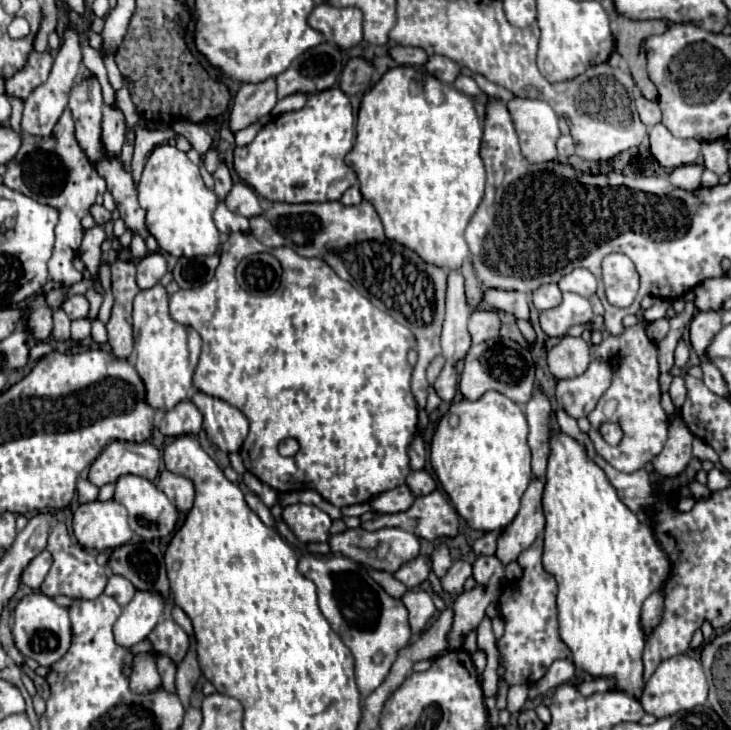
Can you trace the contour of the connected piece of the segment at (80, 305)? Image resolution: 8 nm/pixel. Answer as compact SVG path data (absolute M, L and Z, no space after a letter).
M72 296L64 302L62 310L68 314L70 320L78 320L78 318L86 318L88 310L90 310L90 302L86 296Z

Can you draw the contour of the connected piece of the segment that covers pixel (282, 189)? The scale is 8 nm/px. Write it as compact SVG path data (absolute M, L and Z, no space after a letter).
M340 88L322 90L320 94L310 94L308 102L298 112L288 112L272 118L262 130L256 134L256 138L244 146L234 150L234 170L238 176L248 182L260 196L274 200L274 202L330 202L340 200L340 196L356 184L356 174L346 164L346 154L354 146L354 112L350 106L350 100Z

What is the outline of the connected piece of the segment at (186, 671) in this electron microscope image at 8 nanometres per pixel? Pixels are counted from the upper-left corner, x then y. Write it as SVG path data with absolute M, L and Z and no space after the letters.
M192 640L190 650L188 650L186 658L178 664L178 672L176 672L176 694L186 708L190 706L190 694L192 694L192 688L198 678L200 678L200 666L196 660L194 640Z

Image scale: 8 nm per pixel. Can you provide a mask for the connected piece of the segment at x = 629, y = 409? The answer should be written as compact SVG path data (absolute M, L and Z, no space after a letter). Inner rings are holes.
M640 316L638 324L632 328L626 328L622 334L614 336L604 332L604 338L600 344L590 344L592 358L598 360L610 360L614 362L614 378L610 388L602 394L592 414L588 414L590 420L590 440L596 448L596 452L612 464L620 472L636 472L646 462L650 462L656 454L660 454L666 438L668 438L668 416L660 404L660 366L658 366L658 346L648 336L648 322ZM612 402L612 404L610 404ZM602 422L616 422L620 424L624 438L622 442L612 448L602 440L598 434L598 426Z

